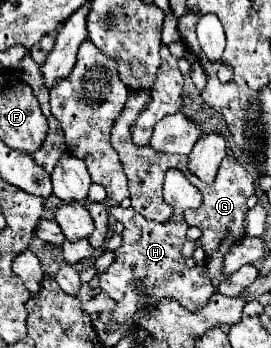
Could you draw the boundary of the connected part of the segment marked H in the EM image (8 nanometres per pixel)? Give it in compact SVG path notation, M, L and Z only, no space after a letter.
M119 205L111 207L111 215L123 223L123 243L115 251L115 259L111 267L105 273L99 273L99 289L107 293L111 299L115 299L115 309L109 313L101 313L101 321L107 323L107 331L113 331L123 325L127 317L133 319L137 311L143 311L145 307L157 303L157 299L171 297L185 309L199 309L203 307L211 295L215 293L215 287L209 279L209 273L205 265L197 263L195 267L187 267L185 259L181 255L181 247L185 243L187 223L179 211L171 215L167 223L157 223L141 217L133 207L123 209Z

